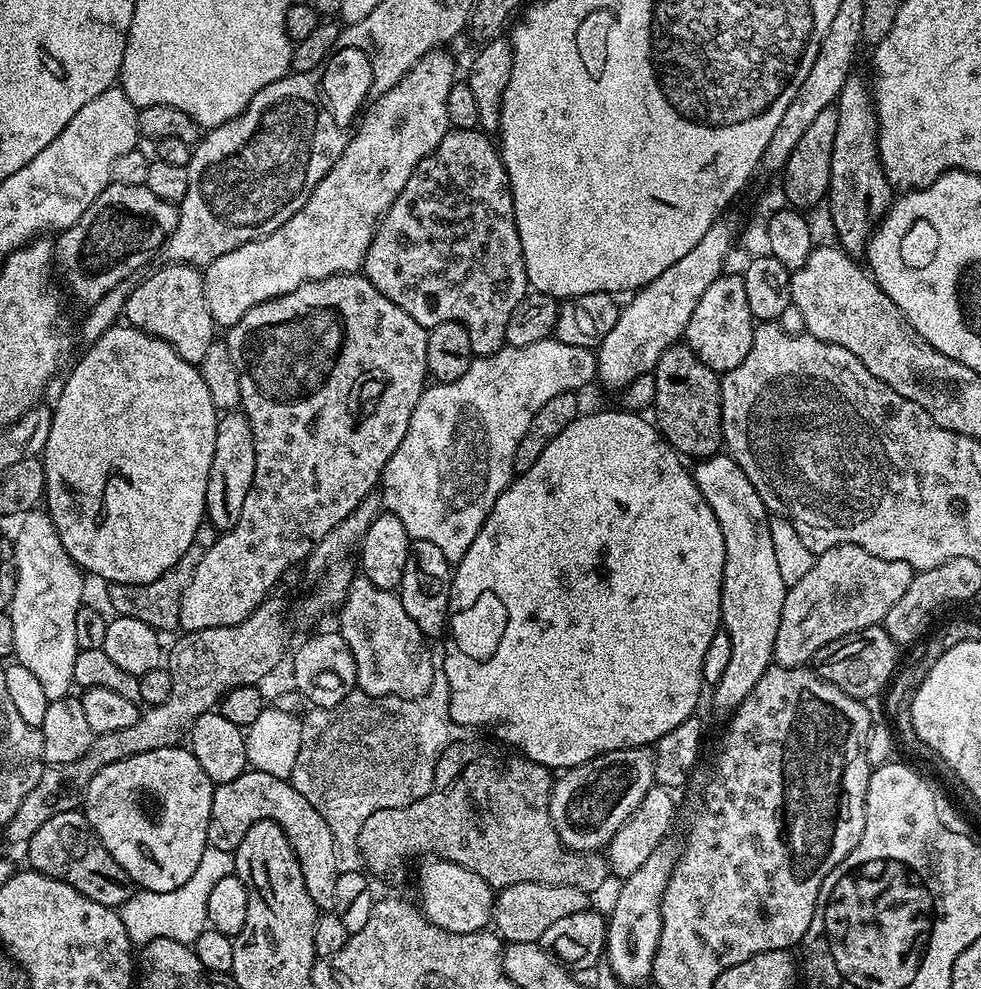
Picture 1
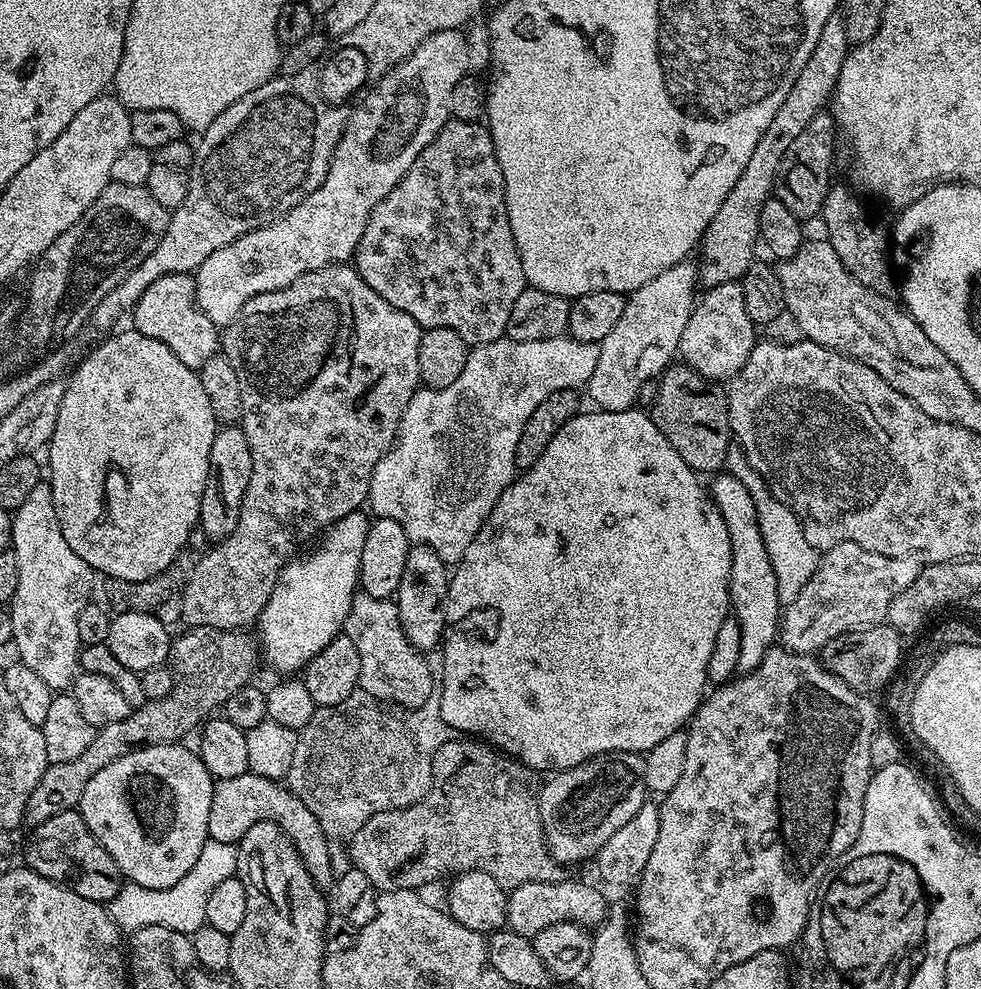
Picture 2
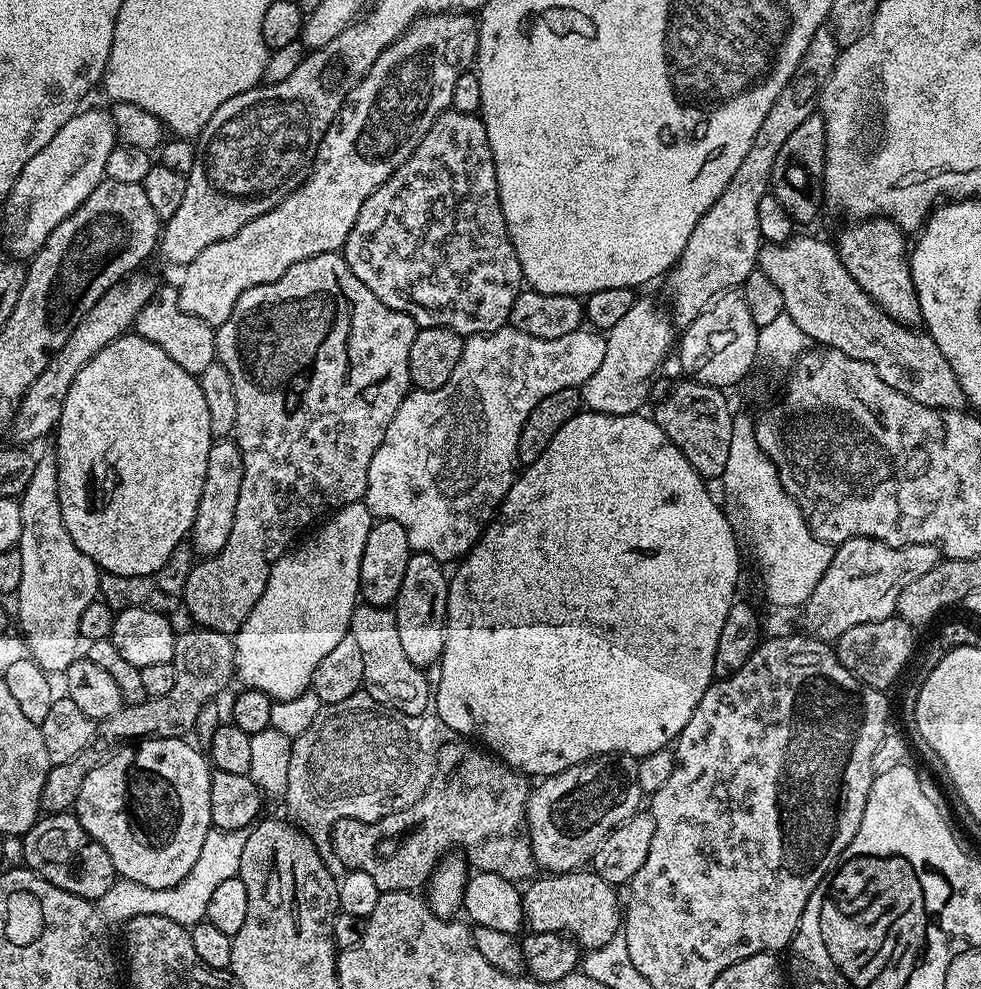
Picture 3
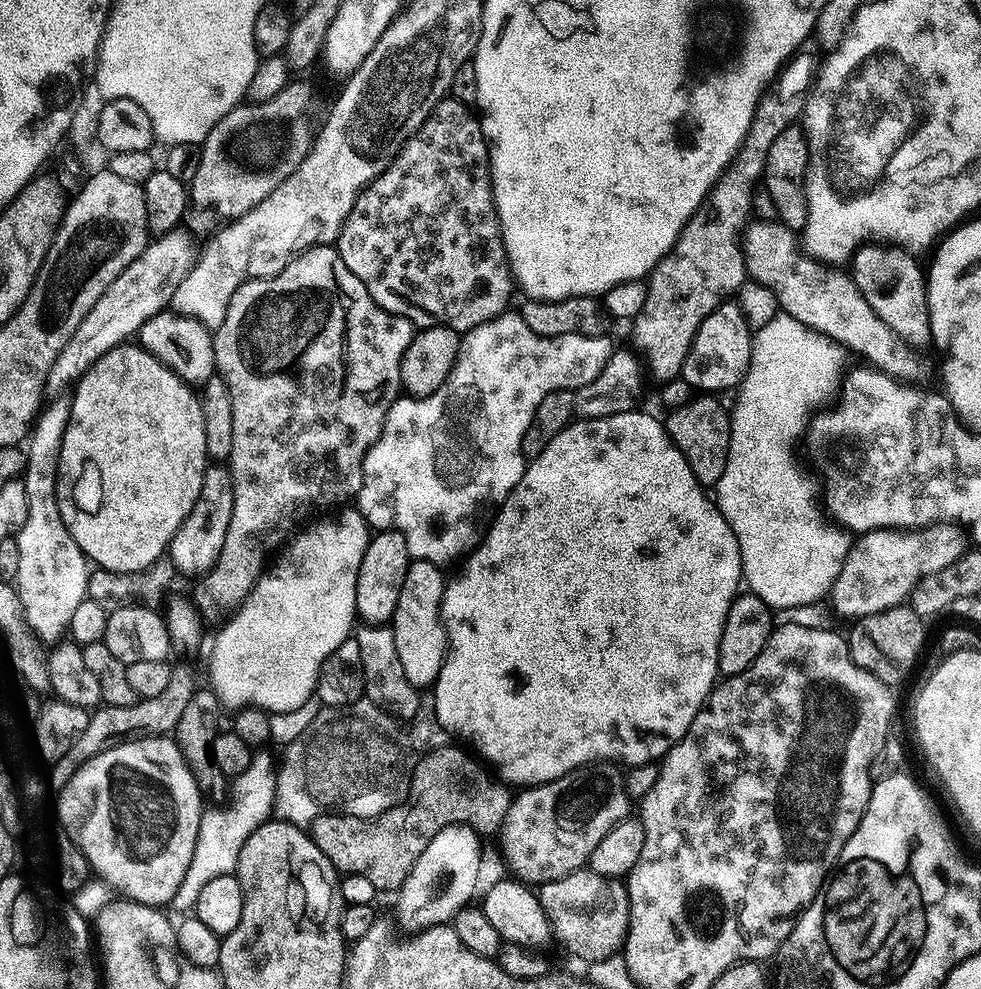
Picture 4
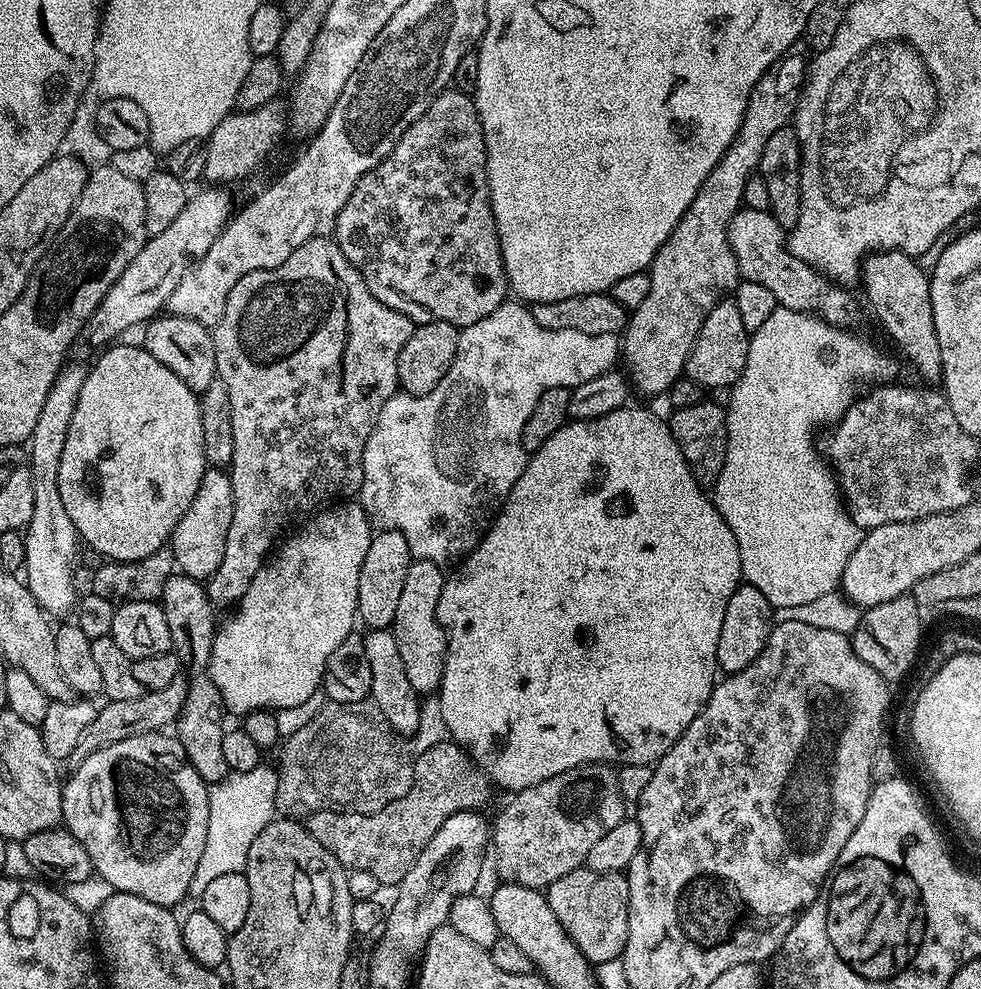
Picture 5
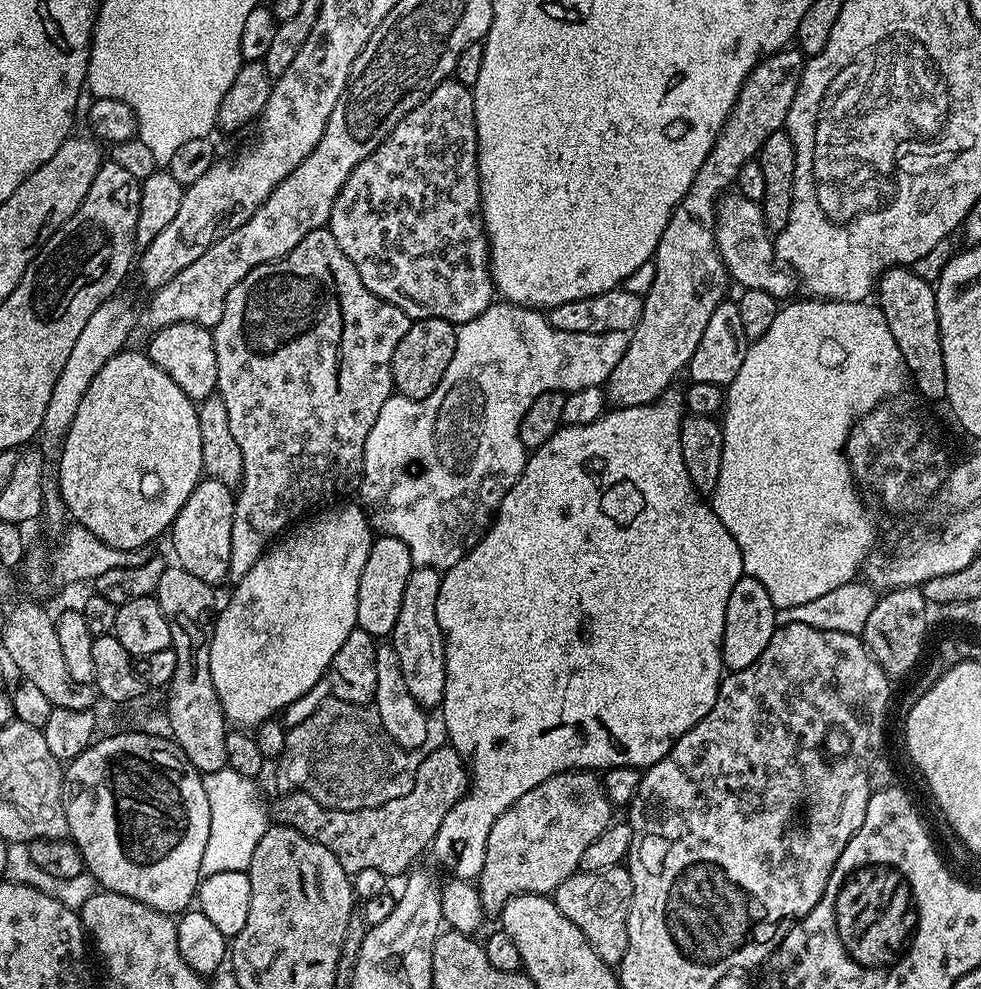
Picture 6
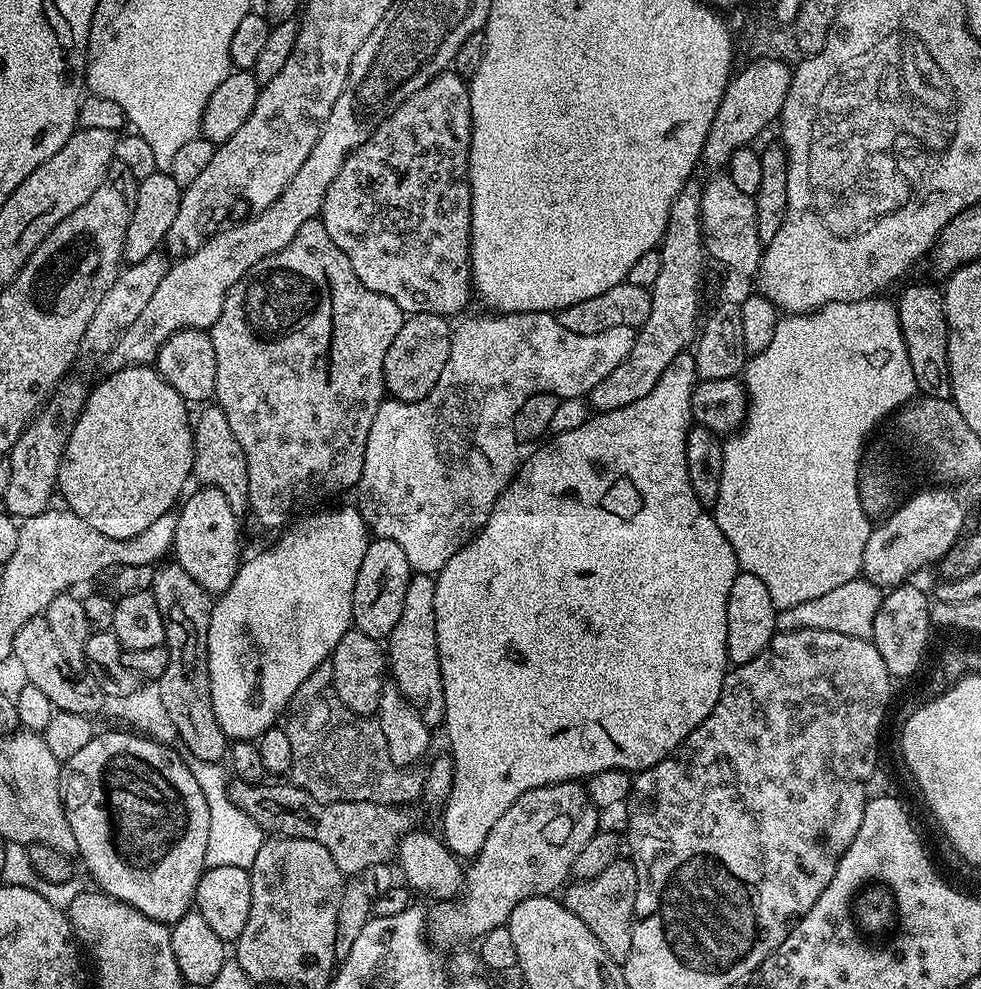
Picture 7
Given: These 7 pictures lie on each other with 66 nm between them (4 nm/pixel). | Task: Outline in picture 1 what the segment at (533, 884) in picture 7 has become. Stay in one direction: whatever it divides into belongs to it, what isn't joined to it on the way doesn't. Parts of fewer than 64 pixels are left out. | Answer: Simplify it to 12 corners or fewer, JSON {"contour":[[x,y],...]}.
{"contour":[[651,747],[561,771],[550,794],[560,841],[596,852],[654,786]]}

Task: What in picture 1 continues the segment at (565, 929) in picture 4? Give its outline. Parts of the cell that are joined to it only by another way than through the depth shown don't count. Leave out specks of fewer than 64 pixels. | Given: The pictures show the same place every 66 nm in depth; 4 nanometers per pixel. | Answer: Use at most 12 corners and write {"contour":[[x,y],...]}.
{"contour":[[518,882],[495,893],[501,941],[539,942],[558,918],[589,911],[574,886]]}

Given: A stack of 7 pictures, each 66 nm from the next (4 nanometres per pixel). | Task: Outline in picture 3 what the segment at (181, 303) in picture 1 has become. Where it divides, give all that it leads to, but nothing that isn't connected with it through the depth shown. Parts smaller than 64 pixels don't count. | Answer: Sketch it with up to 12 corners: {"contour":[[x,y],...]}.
{"contour":[[157,287],[136,315],[135,335],[199,377],[217,363],[213,325]]}

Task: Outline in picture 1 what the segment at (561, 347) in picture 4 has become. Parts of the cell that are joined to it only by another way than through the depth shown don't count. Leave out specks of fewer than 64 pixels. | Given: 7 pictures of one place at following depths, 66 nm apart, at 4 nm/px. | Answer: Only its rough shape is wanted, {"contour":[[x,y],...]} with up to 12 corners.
{"contour":[[549,338],[425,387],[383,511],[449,562],[514,479],[514,450],[596,352]]}

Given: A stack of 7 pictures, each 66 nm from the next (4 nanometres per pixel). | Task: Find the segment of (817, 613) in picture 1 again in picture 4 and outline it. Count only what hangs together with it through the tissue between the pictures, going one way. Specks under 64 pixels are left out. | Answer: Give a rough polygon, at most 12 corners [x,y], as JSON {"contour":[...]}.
{"contour":[[951,524],[857,535],[832,583],[833,610],[903,605],[964,555]]}

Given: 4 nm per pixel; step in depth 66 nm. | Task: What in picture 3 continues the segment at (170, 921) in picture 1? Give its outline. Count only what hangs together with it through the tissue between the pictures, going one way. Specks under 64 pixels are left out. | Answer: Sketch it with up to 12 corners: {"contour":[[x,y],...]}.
{"contour":[[213,828],[198,862],[173,888],[118,878],[95,901],[123,925],[158,914],[191,926],[210,897],[240,875],[248,828]]}

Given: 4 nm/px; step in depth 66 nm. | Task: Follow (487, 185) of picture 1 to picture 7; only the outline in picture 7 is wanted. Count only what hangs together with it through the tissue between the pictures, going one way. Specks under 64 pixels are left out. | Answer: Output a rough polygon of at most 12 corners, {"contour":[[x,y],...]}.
{"contour":[[440,72],[346,158],[319,219],[358,282],[459,317],[469,81]]}

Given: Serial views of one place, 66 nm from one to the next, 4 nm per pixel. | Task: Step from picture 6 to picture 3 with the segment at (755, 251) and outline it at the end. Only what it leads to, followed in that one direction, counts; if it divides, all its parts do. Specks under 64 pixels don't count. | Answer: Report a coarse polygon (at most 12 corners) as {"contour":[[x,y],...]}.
{"contour":[[765,243],[809,341],[931,408],[965,407],[927,331],[894,322],[831,243]]}

